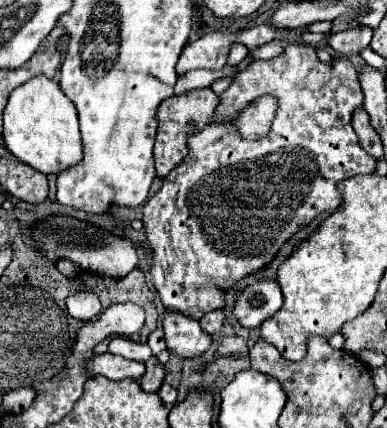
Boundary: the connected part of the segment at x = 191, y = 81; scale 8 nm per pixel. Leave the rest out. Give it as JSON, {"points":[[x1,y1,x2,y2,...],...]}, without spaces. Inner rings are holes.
{"points":[[225,65,225,69,223,69,223,71,207,71,207,69,187,71,185,75,181,75,181,77,177,79,175,93,177,93,177,95,181,95,181,93,191,91,191,89,209,87,213,81,217,81,217,79,221,79,221,77,227,77,227,75,231,75,233,71,237,71,237,69,233,69,233,67,229,67,229,65]]}

